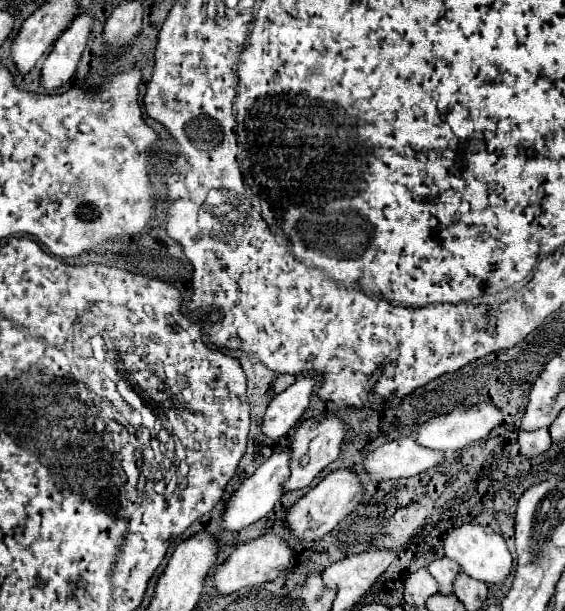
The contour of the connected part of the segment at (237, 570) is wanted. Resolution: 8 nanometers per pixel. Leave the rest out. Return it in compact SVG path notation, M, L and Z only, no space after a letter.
M262 535L234 549L234 553L226 559L226 563L216 569L214 585L220 593L232 593L242 587L252 587L252 585L262 585L266 581L274 581L282 571L286 571L292 565L292 559L294 559L294 551L282 537Z

